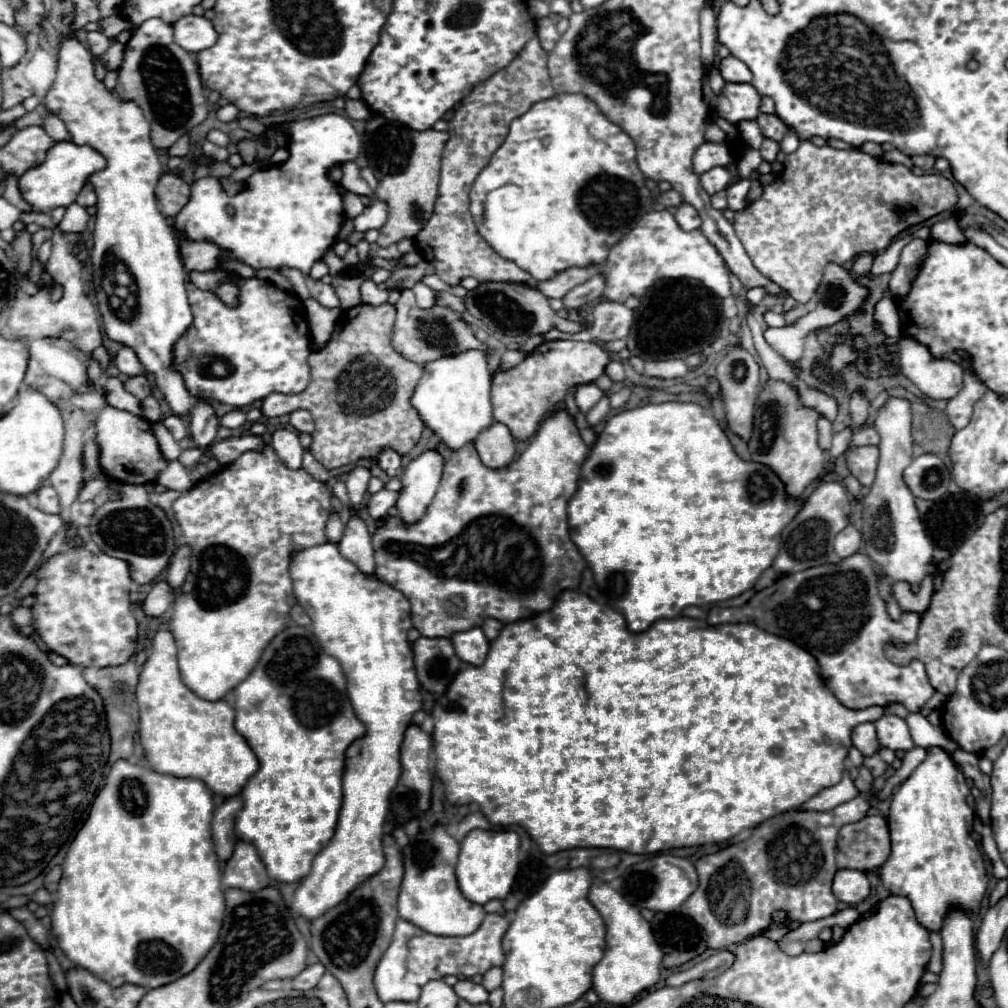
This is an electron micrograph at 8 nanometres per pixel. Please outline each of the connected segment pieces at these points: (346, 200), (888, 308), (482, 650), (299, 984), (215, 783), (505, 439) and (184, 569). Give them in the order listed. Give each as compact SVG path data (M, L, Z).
M345 193L345 197L343 197L343 211L345 213L345 217L348 219L355 218L355 216L362 212L364 207L365 205L363 205L362 200L359 199L357 195L353 195L353 193Z
M883 297L875 305L873 327L875 327L875 331L879 331L879 333L883 333L887 337L899 337L901 335L897 305L895 305L895 299L893 297Z
M479 627L463 631L463 633L455 633L451 641L455 645L455 653L459 653L459 657L467 665L483 665L483 661L487 657L489 641Z
M321 963L309 965L297 977L291 979L291 985L293 985L293 989L313 989L319 983L319 979L321 979L323 973L325 973L325 967Z
M161 627L151 645L151 655L147 657L137 683L137 705L139 705L139 737L145 749L145 757L157 773L173 777L195 777L201 779L213 793L233 797L239 795L247 779L257 771L259 763L247 741L235 731L233 719L235 709L225 701L207 701L197 697L181 679L177 667L177 647L169 629Z
M493 423L475 441L479 459L489 469L505 469L515 459L515 439L501 423Z
M179 547L179 551L173 555L171 559L171 565L167 569L167 583L171 585L171 589L175 589L175 593L181 591L183 587L183 581L189 573L189 557L191 557L191 551L189 547Z

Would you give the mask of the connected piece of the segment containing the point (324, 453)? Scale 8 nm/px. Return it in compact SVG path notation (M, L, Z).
M361 303L343 311L327 345L309 355L311 381L307 389L295 395L271 393L263 399L261 413L265 417L285 415L297 409L311 411L315 419L311 453L325 469L353 465L359 459L377 463L379 453L385 449L403 457L421 439L425 425L409 405L409 399L423 369L403 359L391 347L393 323L395 307L389 303L379 307Z

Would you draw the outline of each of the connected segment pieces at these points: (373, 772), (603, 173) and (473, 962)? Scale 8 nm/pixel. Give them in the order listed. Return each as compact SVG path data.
M325 543L319 547L311 547L293 555L291 563L291 579L293 593L299 605L307 611L313 621L313 633L321 645L321 649L335 657L343 667L347 677L347 693L353 703L355 715L365 725L365 735L355 739L345 751L345 773L343 773L343 807L339 811L339 823L329 845L315 857L311 873L301 881L299 889L293 897L293 911L307 919L315 919L323 915L327 909L341 903L363 879L375 875L383 865L383 825L389 811L389 795L397 785L401 763L399 763L399 747L403 741L403 731L411 723L415 711L421 709L421 691L413 667L413 653L407 641L407 633L413 627L409 619L409 601L405 595L375 577L363 575L351 561L343 559L335 543Z
M559 93L559 95L555 95L547 101L535 103L525 115L511 121L509 133L507 133L503 145L493 153L489 165L475 179L473 189L469 193L469 199L471 199L471 213L475 217L479 235L495 249L497 255L501 255L503 259L509 259L515 265L519 265L535 281L549 281L551 277L555 277L555 273L561 273L563 269L569 269L569 267L603 265L607 261L607 255L609 255L611 247L617 245L631 231L631 219L633 219L633 227L635 227L643 219L643 215L651 209L651 195L649 195L649 189L645 185L645 177L643 177L643 173L639 171L639 167L635 163L635 143L633 143L633 139L623 129L619 129L619 125L609 121L601 113L601 109L595 105L595 101L591 101L583 93Z
M487 913L485 921L479 929L465 937L441 937L431 935L411 921L399 919L393 941L389 949L383 953L377 969L375 969L375 989L383 1003L389 1001L417 1001L421 989L431 979L443 979L447 975L455 977L473 977L475 973L485 973L491 967L501 967L505 961L501 939L509 927L511 919L499 913Z

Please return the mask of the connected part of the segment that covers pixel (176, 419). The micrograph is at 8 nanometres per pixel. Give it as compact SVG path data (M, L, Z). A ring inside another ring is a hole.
M169 415L169 417L165 417L161 423L169 429L169 433L171 433L177 441L181 441L181 439L189 433L189 429L187 429L185 421L183 421L179 415Z

